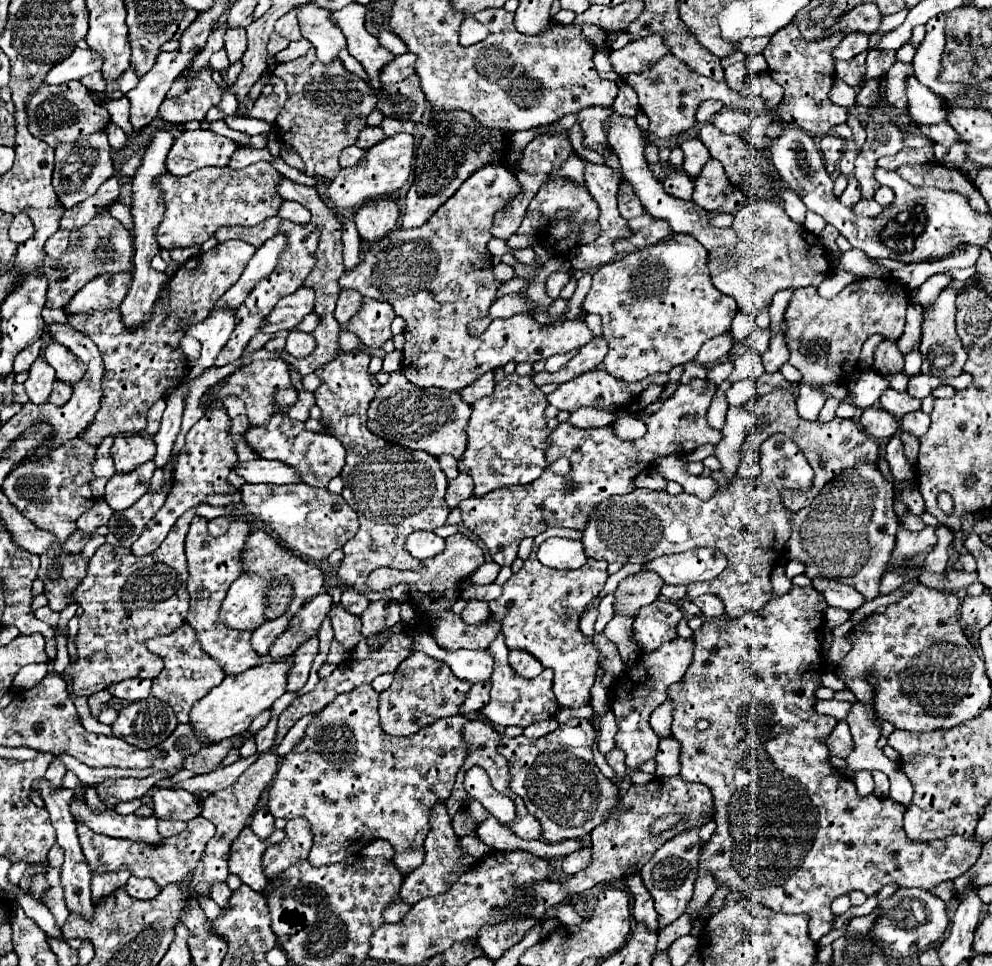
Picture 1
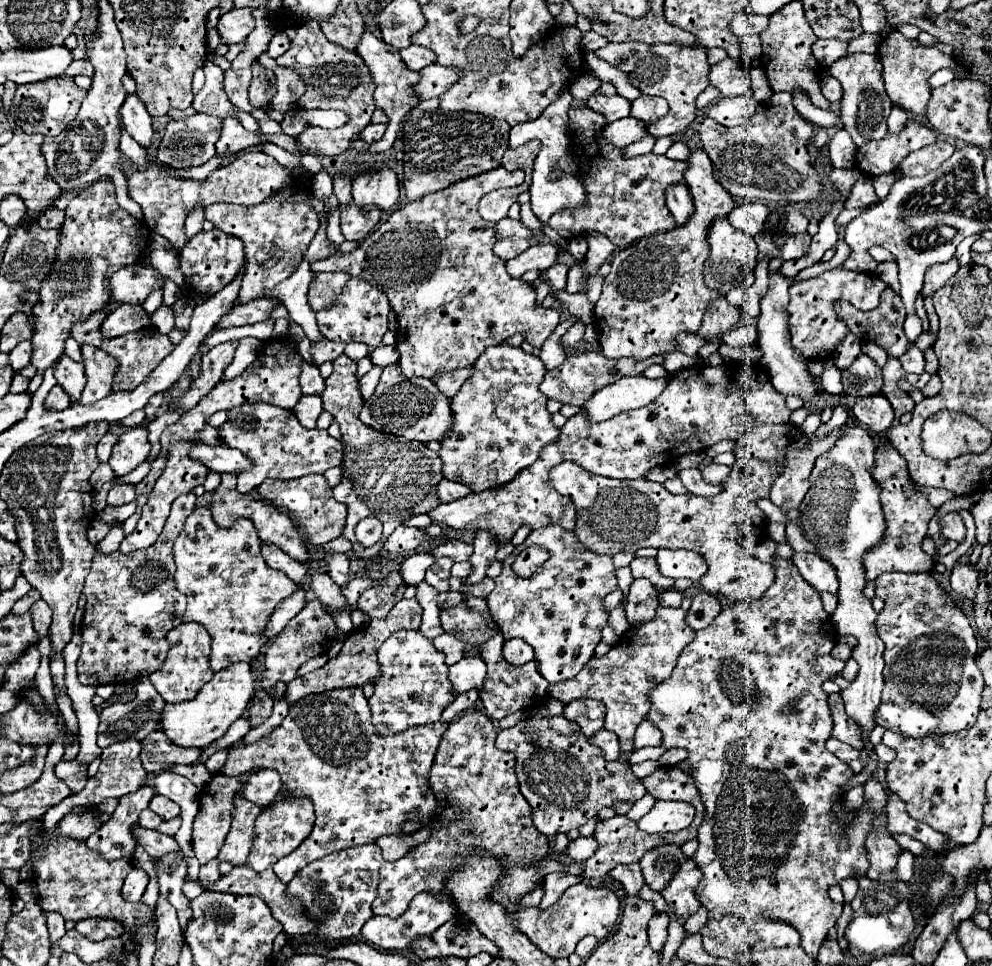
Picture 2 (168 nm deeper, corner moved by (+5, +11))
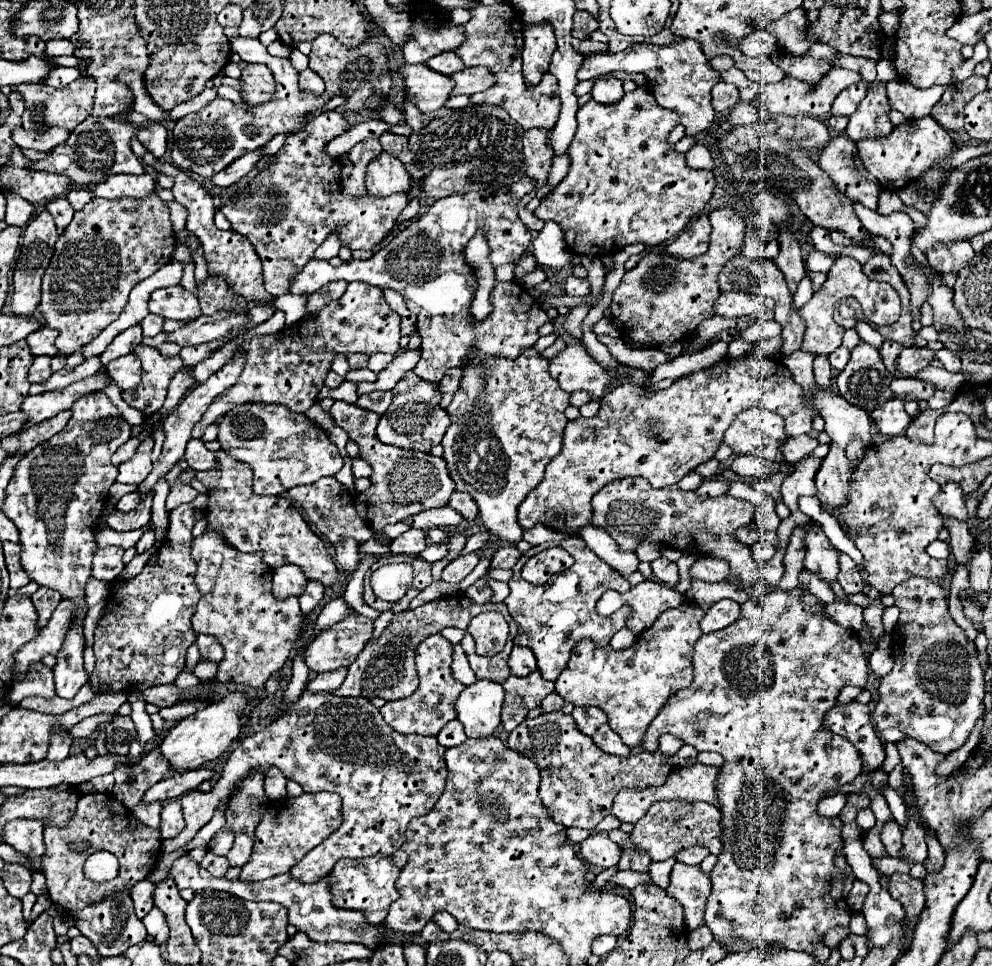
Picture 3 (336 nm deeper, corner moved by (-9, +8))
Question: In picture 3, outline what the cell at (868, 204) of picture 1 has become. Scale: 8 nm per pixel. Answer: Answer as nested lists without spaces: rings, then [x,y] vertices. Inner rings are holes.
[[[846,136],[832,138],[826,148],[820,152],[818,162],[824,172],[838,184],[838,190],[848,196],[852,202],[860,202],[870,210],[878,208],[880,184],[870,172],[866,172],[859,156],[856,144]]]

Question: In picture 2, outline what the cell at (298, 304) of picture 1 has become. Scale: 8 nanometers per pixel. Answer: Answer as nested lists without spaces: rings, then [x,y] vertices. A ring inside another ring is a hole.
[[[262,297],[262,299],[250,301],[246,305],[234,305],[232,311],[216,323],[216,327],[234,327],[234,325],[244,325],[244,323],[268,321],[272,315],[272,309],[276,305],[280,305],[280,301],[272,299],[272,297]]]

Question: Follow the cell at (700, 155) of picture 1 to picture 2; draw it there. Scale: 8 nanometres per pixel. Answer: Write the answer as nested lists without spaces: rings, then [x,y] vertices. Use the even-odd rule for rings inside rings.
[[[700,147],[690,151],[684,181],[694,197],[694,207],[696,207],[690,221],[686,221],[684,227],[676,227],[666,233],[644,237],[644,239],[632,243],[630,247],[622,249],[620,253],[616,253],[610,259],[612,271],[604,277],[602,295],[594,305],[594,323],[598,325],[598,331],[600,331],[598,341],[602,347],[602,355],[608,359],[630,357],[634,361],[642,361],[652,355],[666,355],[670,351],[676,351],[678,349],[676,337],[680,333],[696,333],[702,325],[702,319],[704,319],[710,303],[722,297],[718,291],[706,289],[704,275],[702,275],[702,265],[710,253],[710,247],[706,241],[706,229],[714,221],[714,217],[726,217],[732,211],[734,201],[732,201],[730,193],[724,187],[720,187],[716,183],[716,179],[712,177],[712,161]]]

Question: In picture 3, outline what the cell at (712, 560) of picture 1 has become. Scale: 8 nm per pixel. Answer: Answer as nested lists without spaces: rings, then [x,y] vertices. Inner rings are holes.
[[[700,558],[692,564],[690,576],[698,580],[706,580],[706,582],[724,582],[730,576],[730,566],[726,564],[726,560]]]

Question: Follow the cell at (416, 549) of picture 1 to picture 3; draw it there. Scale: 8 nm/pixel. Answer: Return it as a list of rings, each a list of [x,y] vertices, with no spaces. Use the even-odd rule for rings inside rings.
[[[410,528],[390,542],[390,552],[394,554],[410,554],[418,556],[426,548],[426,534],[422,530]]]

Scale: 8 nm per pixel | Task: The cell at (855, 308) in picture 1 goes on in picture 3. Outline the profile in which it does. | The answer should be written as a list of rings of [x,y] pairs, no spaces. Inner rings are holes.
[[[838,258],[832,264],[832,270],[828,274],[828,280],[822,284],[820,292],[816,292],[810,302],[806,302],[800,312],[802,318],[806,320],[806,334],[804,334],[804,342],[802,342],[802,350],[814,352],[814,354],[832,354],[840,344],[842,344],[842,334],[844,328],[838,326],[832,318],[834,306],[842,300],[842,298],[856,298],[862,306],[862,312],[866,314],[869,322],[877,326],[888,326],[894,324],[900,316],[900,300],[896,290],[886,284],[886,282],[876,282],[870,280],[864,272],[860,262],[856,262],[854,258]]]

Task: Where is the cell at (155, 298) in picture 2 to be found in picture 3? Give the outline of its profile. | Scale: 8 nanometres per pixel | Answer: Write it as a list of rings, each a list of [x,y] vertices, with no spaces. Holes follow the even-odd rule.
[[[148,314],[148,316],[146,316],[146,322],[142,324],[144,336],[156,336],[156,334],[160,334],[160,330],[162,330],[162,322],[164,322],[162,316]]]

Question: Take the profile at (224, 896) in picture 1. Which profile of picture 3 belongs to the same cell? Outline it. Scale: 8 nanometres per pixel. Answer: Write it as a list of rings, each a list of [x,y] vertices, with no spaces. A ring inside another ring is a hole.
[[[208,852],[204,858],[202,858],[202,868],[206,868],[208,872],[212,872],[214,876],[218,876],[218,878],[222,878],[224,874],[226,874],[226,870],[228,870],[228,860],[226,858],[222,858],[222,856],[214,856],[212,852]]]

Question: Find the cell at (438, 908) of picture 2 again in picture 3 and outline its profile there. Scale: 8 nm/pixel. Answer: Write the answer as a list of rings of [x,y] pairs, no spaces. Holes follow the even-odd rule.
[[[438,912],[438,914],[434,914],[434,920],[436,920],[436,924],[438,924],[442,930],[446,930],[446,932],[454,932],[456,926],[458,926],[458,922],[454,920],[454,916],[450,916],[448,912]]]

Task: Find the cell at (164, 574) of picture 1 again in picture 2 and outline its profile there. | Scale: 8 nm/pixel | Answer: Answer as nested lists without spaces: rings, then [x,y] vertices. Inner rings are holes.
[[[180,495],[158,541],[136,553],[94,553],[92,571],[84,583],[86,611],[82,619],[82,653],[78,659],[78,681],[82,685],[106,685],[136,681],[160,669],[168,643],[166,633],[182,623],[186,597],[174,585],[174,539],[182,533],[186,517],[196,507],[196,495]]]

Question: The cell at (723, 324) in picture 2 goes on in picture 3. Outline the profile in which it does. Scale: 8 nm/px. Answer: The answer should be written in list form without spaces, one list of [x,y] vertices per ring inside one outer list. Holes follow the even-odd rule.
[[[722,292],[714,304],[714,312],[724,318],[742,318],[752,316],[764,306],[764,298],[756,294],[742,292]]]

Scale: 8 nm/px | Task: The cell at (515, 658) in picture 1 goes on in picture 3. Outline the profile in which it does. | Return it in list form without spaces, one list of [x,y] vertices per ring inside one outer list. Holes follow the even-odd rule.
[[[514,646],[512,654],[508,658],[508,666],[514,676],[528,676],[530,672],[536,670],[536,656],[530,648]]]

